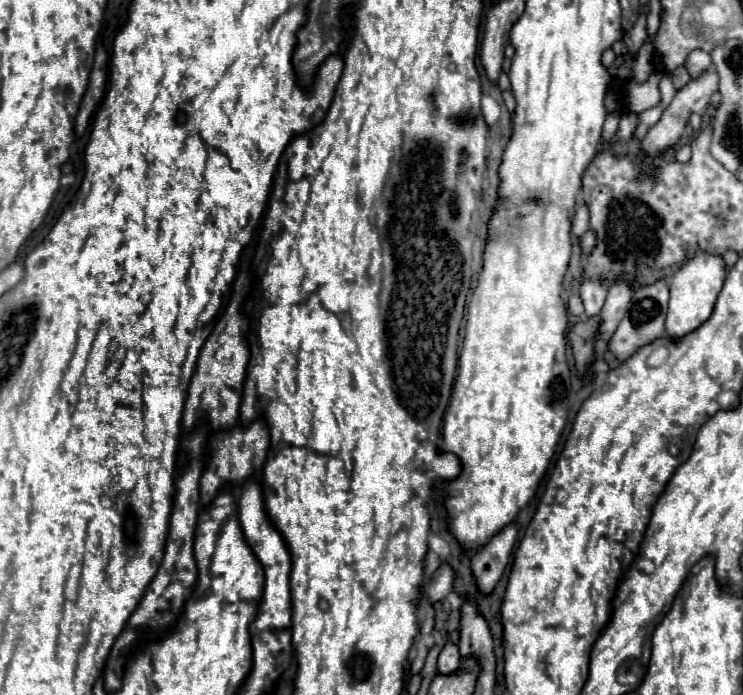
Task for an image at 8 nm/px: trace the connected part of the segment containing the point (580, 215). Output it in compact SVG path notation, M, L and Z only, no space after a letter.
M579 204L573 216L573 234L579 238L581 234L585 234L589 228L589 208L585 208L585 204Z

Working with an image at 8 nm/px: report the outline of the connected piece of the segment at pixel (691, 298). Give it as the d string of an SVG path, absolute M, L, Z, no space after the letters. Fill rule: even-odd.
M701 250L695 252L693 258L685 260L685 264L673 274L671 278L671 300L669 300L669 314L667 314L667 336L681 338L695 328L699 328L713 312L713 304L721 286L725 282L725 260L723 256L711 256Z

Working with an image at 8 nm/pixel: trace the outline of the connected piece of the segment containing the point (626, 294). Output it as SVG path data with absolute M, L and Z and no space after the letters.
M619 280L617 284L611 286L609 290L609 296L605 300L605 306L601 310L601 328L599 328L599 336L603 340L611 340L615 328L619 326L623 314L625 314L625 308L633 296L633 286L629 284L629 280Z

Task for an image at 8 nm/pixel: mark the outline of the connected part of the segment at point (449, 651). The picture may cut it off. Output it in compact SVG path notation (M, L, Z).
M445 644L445 648L439 654L439 672L449 676L453 672L457 672L461 666L461 658L459 658L459 648L455 644Z

